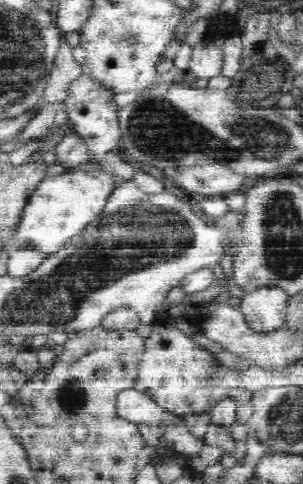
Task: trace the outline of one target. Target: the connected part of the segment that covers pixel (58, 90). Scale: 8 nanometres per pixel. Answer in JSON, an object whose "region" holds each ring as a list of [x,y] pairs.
{"region":[[[62,42],[41,97],[45,106],[62,103],[66,96],[66,88],[70,86],[70,82],[74,82],[80,76],[80,73],[81,65],[72,57],[72,47],[68,42]]]}

